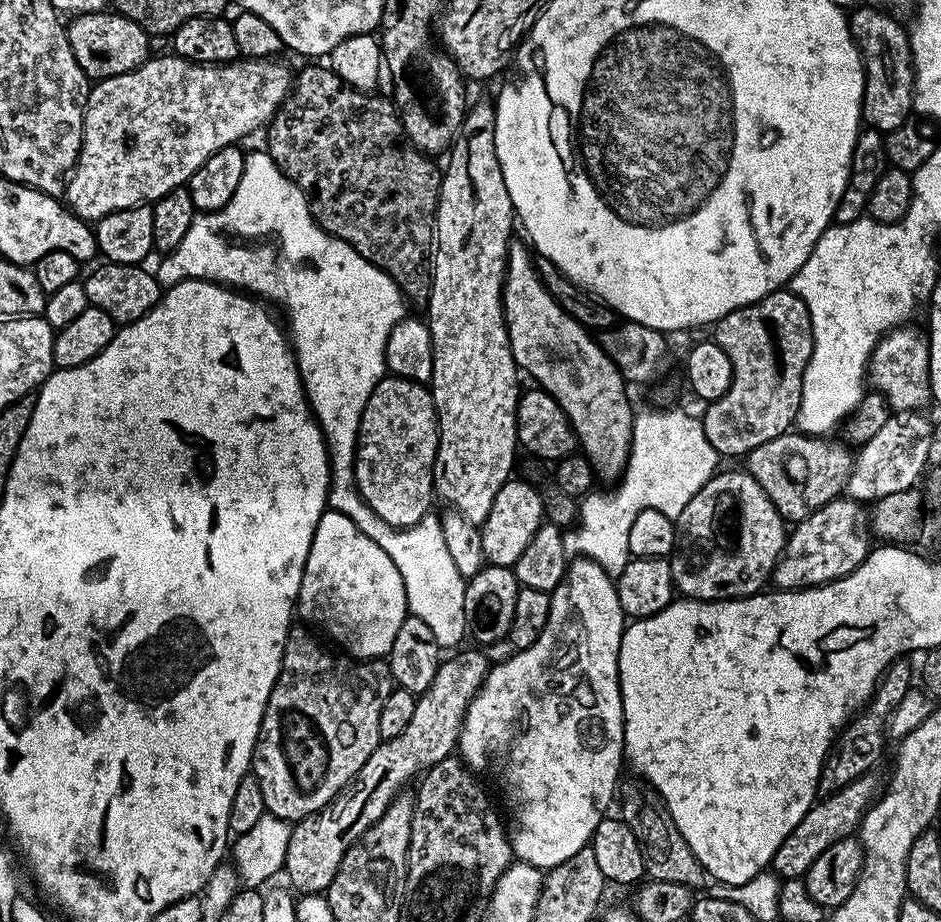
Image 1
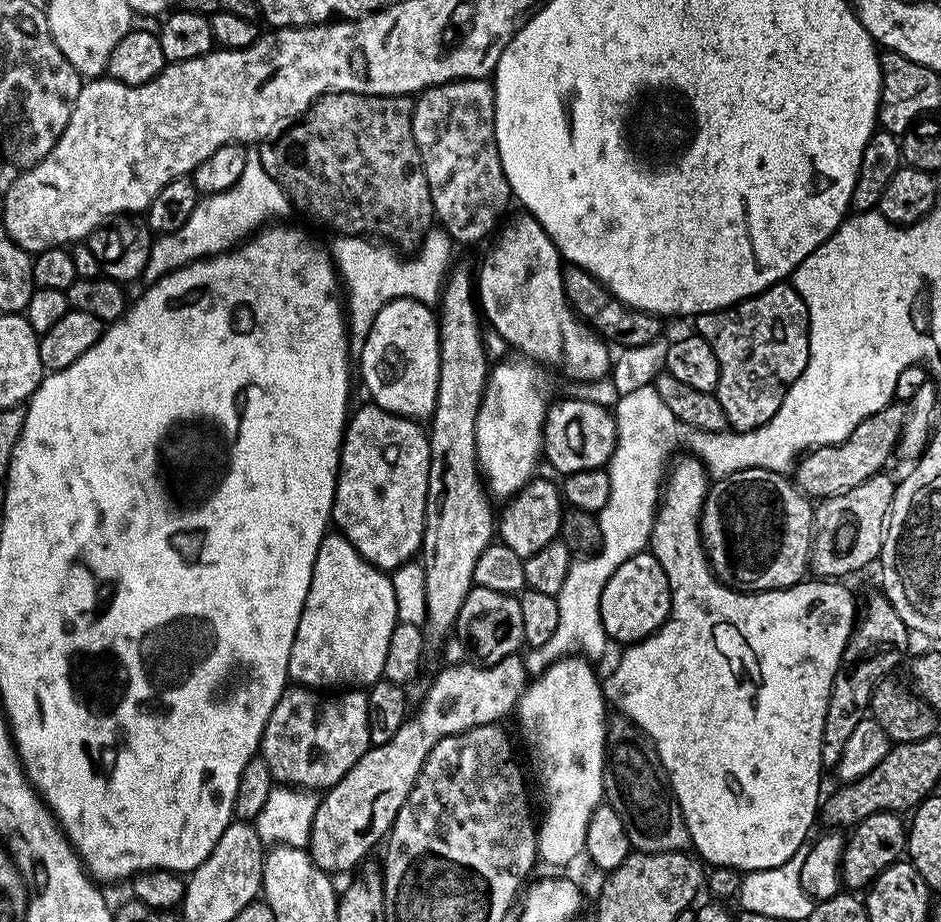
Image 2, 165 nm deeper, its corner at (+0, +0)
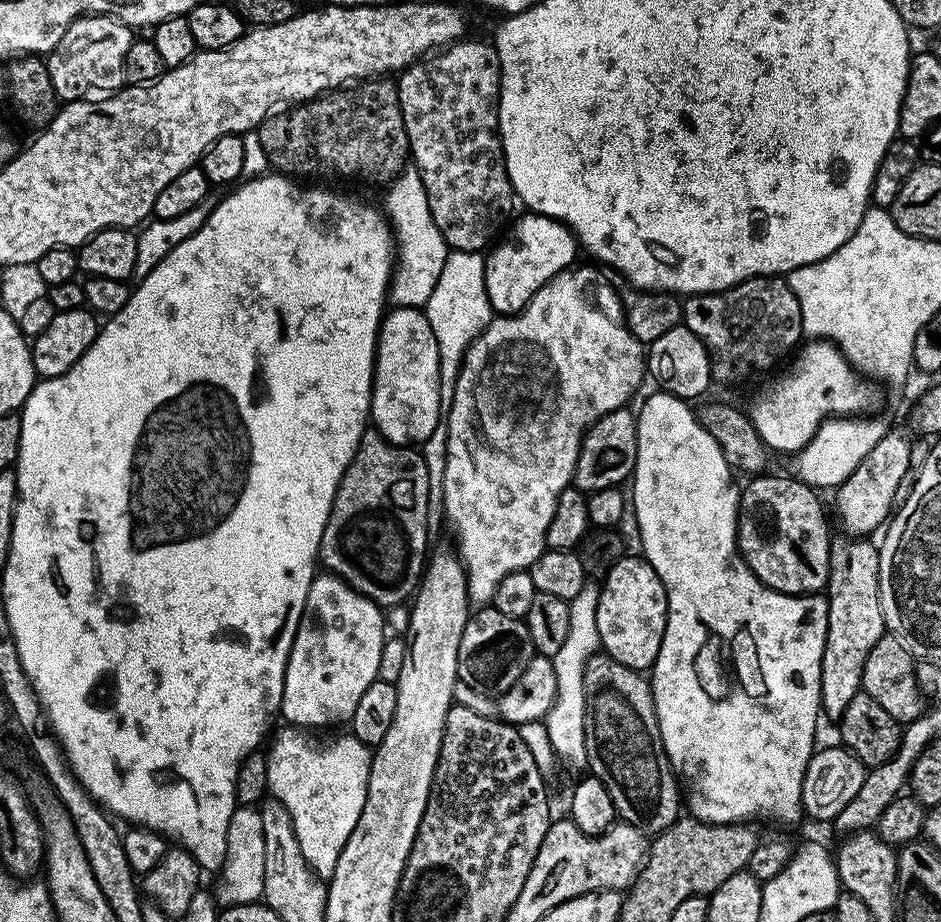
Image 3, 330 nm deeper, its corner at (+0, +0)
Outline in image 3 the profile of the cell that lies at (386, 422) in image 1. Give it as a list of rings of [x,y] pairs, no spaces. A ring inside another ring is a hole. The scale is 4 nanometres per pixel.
[[[375,430],[365,431],[350,466],[340,480],[326,530],[322,530],[319,563],[323,567],[325,564],[328,567],[325,569],[331,575],[345,580],[355,592],[360,592],[379,604],[381,609],[403,605],[419,588],[426,567],[426,557],[430,552],[427,488],[426,462],[415,447],[391,444]]]

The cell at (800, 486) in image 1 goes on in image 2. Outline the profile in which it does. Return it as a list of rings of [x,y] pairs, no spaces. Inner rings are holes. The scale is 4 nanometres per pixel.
[[[893,402],[880,411],[870,414],[841,444],[827,444],[821,448],[813,448],[811,452],[799,457],[795,465],[794,483],[805,496],[819,502],[846,494],[846,490],[854,490],[854,486],[862,486],[872,476],[881,475],[884,463],[897,451],[900,443],[900,432],[904,429],[905,405]]]

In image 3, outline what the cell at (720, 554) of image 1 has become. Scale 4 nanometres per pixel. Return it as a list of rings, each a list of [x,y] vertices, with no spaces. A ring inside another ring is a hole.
[[[760,474],[748,485],[743,485],[740,493],[740,513],[736,519],[736,546],[748,568],[766,588],[774,592],[784,592],[787,596],[816,594],[828,587],[828,567],[832,536],[828,532],[828,520],[820,505],[817,489],[799,478],[788,476],[768,476]]]

